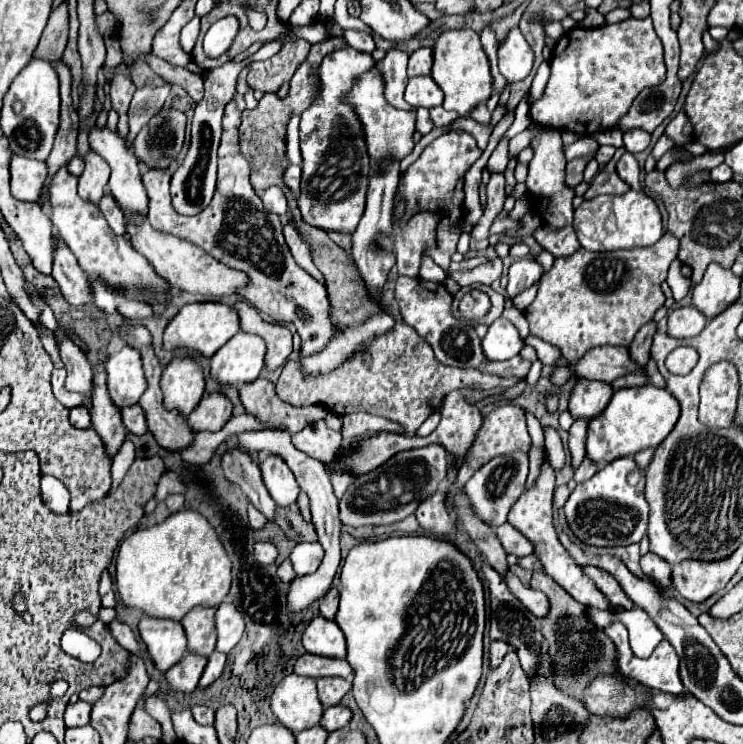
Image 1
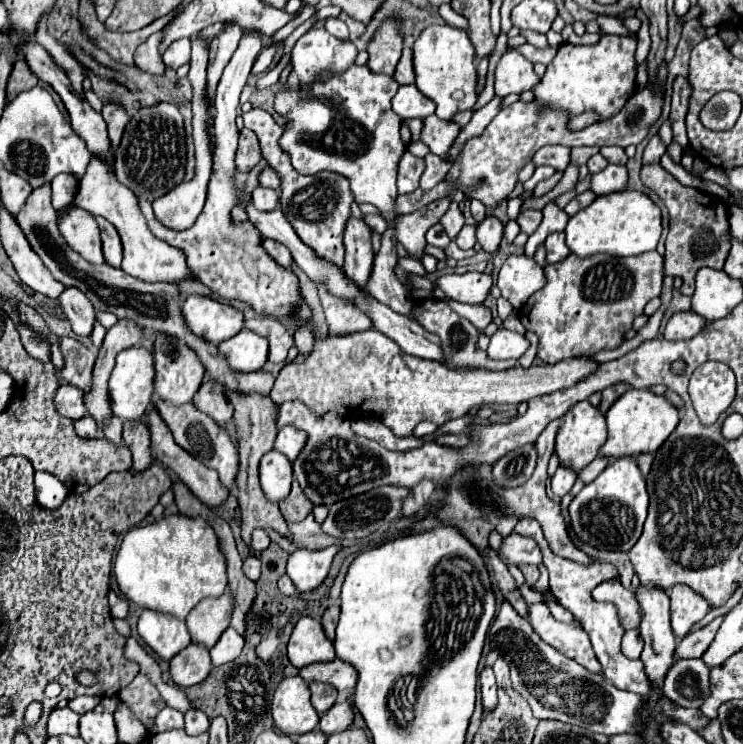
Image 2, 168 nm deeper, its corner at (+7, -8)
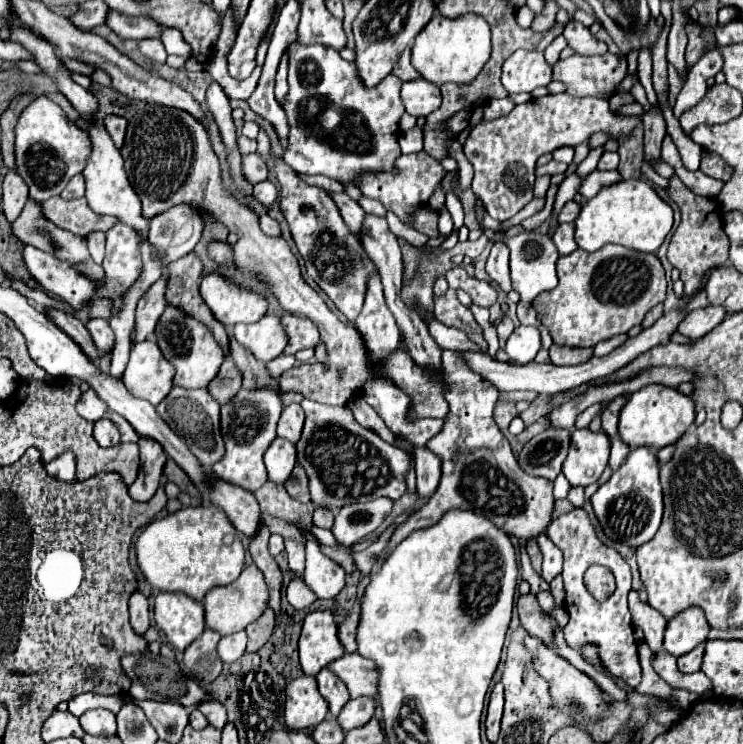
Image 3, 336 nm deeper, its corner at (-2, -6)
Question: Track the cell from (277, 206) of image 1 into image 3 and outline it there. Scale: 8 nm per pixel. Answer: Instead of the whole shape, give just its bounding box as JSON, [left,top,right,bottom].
[254,180,278,206]

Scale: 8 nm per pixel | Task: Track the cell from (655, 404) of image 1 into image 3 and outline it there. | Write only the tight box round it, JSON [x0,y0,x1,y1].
[618,384,694,450]

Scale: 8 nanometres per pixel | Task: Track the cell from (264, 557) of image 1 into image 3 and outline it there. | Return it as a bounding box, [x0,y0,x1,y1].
[204,566,268,636]

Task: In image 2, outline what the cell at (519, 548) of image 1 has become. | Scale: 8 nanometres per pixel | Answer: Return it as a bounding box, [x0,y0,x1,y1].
[501,532,543,566]

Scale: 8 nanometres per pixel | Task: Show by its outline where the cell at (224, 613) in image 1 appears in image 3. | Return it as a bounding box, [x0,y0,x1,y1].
[218,630,246,664]

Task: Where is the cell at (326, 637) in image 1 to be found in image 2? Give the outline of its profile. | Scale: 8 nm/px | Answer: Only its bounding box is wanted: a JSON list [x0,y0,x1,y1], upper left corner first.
[287,616,335,668]

